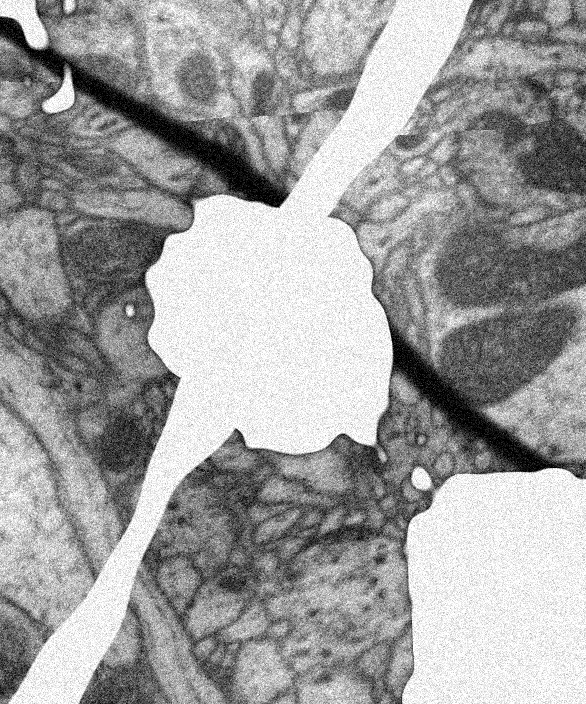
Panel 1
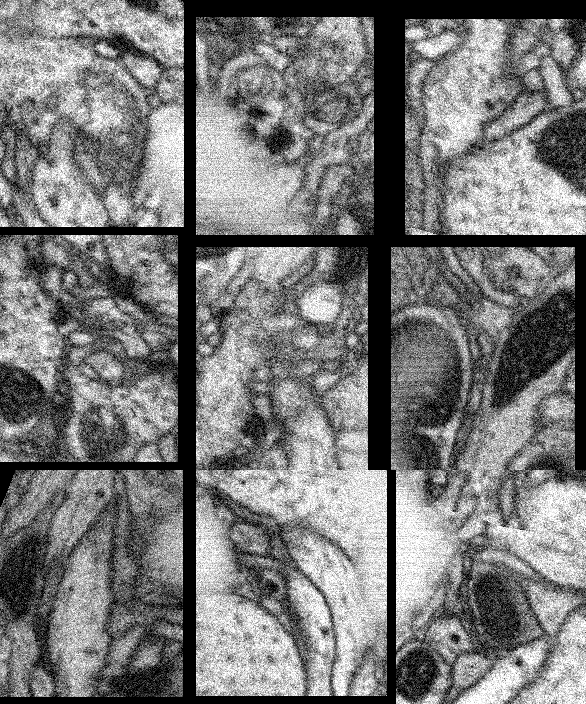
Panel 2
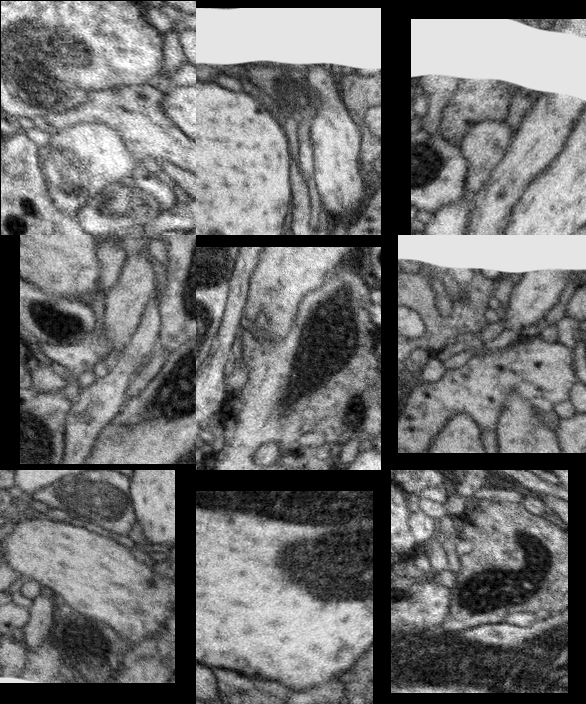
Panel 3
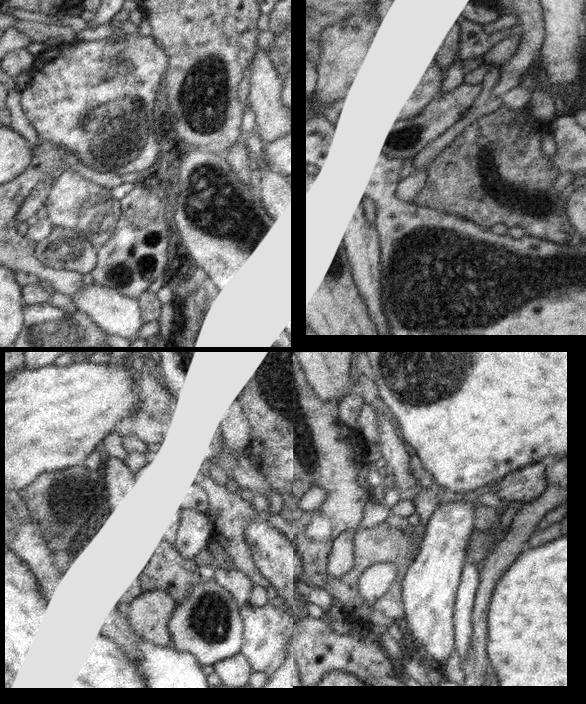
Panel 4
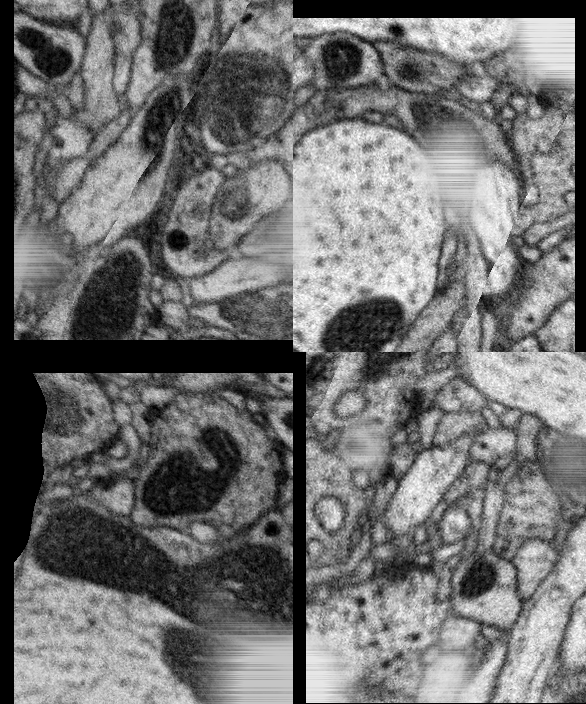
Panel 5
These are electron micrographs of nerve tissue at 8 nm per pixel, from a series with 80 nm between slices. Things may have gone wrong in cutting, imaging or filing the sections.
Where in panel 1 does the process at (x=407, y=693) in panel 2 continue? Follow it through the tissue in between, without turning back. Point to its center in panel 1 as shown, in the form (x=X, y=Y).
(x=219, y=601)

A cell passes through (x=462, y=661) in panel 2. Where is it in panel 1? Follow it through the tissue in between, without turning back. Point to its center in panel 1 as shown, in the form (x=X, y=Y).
(x=177, y=578)

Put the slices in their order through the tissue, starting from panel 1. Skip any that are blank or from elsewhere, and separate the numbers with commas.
1, 5, 3, 4, 2

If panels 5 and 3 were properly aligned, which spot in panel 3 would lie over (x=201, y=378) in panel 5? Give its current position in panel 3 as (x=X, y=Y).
(x=497, y=482)

